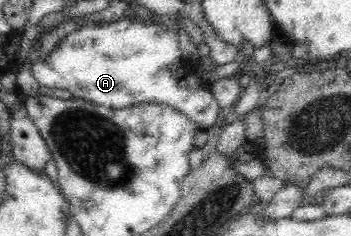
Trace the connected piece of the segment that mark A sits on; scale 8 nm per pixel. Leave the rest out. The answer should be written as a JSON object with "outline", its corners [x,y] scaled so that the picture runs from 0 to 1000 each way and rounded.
{"outline":[[[345,72],[305,102],[242,93],[225,127],[179,153],[162,195],[128,242],[117,242],[88,280],[88,309],[120,373],[191,381],[205,415],[242,424],[322,466],[379,458],[387,441],[473,441],[499,458],[533,504],[556,517],[573,551],[590,555],[615,530],[627,483],[624,445],[601,403],[598,360],[567,356],[538,288],[527,288],[516,208],[510,208],[507,140],[493,102],[444,81],[439,93],[385,89]]]}

